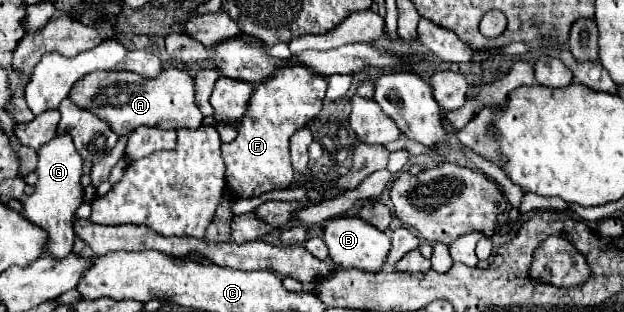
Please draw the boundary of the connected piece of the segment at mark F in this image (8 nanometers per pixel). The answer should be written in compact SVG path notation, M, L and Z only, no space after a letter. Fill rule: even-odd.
M296 64L280 68L274 74L274 80L254 88L248 110L238 124L238 136L230 144L222 144L226 188L234 198L262 196L264 192L292 186L294 170L288 150L290 136L320 114L324 92L326 78L314 76L308 68Z

